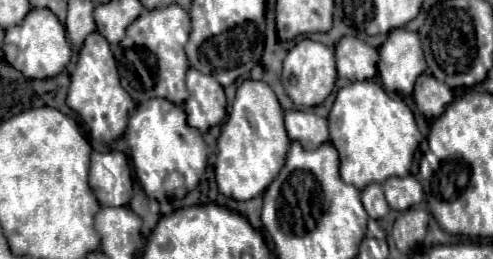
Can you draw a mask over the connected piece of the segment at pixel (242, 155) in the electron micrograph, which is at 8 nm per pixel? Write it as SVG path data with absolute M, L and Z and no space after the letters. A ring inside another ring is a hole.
M245 80L237 88L233 108L217 140L219 154L215 162L215 178L219 192L235 200L251 200L263 194L283 168L289 144L291 140L283 126L283 110L271 86L267 82Z

